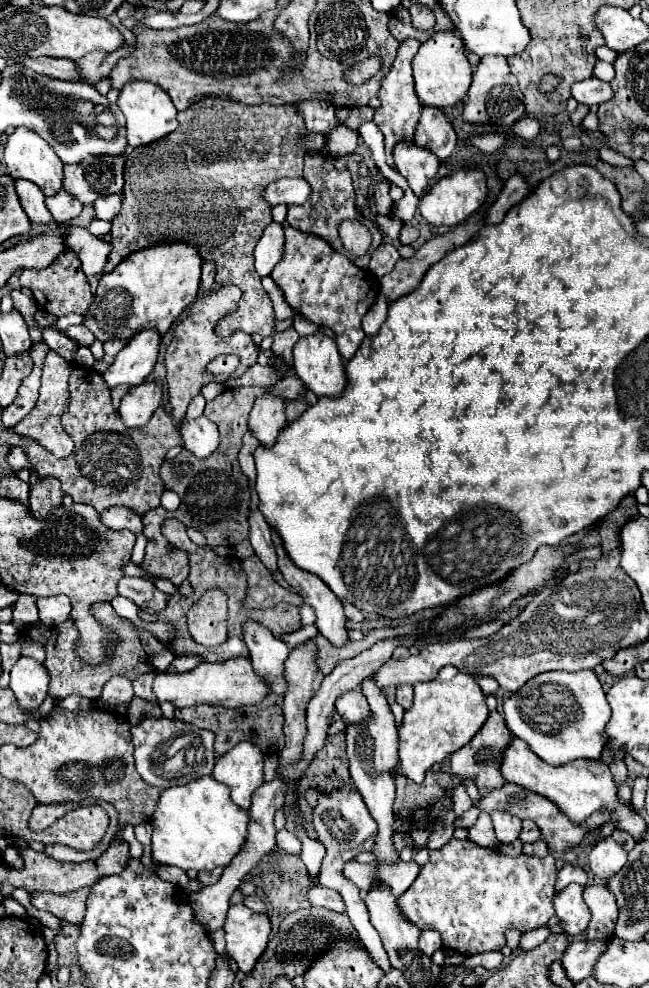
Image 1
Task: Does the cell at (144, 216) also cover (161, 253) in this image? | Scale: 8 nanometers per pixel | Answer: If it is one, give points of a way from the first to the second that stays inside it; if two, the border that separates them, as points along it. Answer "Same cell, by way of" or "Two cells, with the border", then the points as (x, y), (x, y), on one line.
Two cells, with the border (110, 273), (136, 250), (150, 247), (152, 244), (169, 241), (180, 241), (196, 245), (205, 261)

